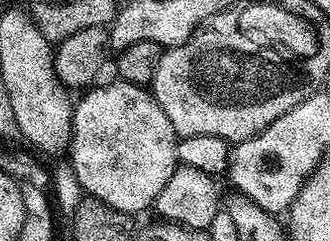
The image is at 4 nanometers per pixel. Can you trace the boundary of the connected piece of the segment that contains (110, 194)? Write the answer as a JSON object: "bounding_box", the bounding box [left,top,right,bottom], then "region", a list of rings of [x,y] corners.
{"bounding_box":[68,79,179,214],"region":[[[115,79],[114,84],[102,84],[91,87],[86,97],[80,99],[74,106],[74,129],[70,135],[70,146],[68,149],[68,163],[74,169],[76,178],[79,180],[79,186],[87,197],[104,202],[108,206],[112,206],[121,212],[129,212],[137,214],[145,208],[149,209],[153,205],[154,200],[160,194],[160,190],[164,190],[164,182],[168,182],[168,178],[172,178],[175,168],[179,167],[178,155],[176,154],[176,146],[179,137],[176,135],[172,122],[168,122],[168,114],[164,114],[164,110],[160,110],[160,106],[156,103],[153,95],[141,84],[129,84],[123,80]]]}

